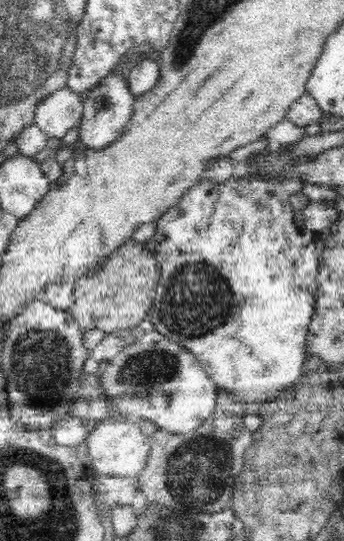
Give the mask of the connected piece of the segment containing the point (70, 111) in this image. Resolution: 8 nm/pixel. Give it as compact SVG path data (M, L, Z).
M66 86L38 105L35 124L46 136L62 139L70 128L79 128L85 105L85 100L78 97L79 93Z

